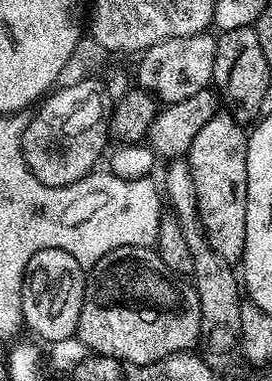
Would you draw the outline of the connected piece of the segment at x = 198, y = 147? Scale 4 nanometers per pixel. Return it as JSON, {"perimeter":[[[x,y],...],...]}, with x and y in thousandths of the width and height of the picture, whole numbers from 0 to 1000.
{"perimeter":[[[801,291],[772,323],[757,323],[757,333],[713,354],[684,404],[750,614],[783,659],[842,690],[893,688],[904,648],[908,394],[912,349],[901,331],[849,294]]]}

